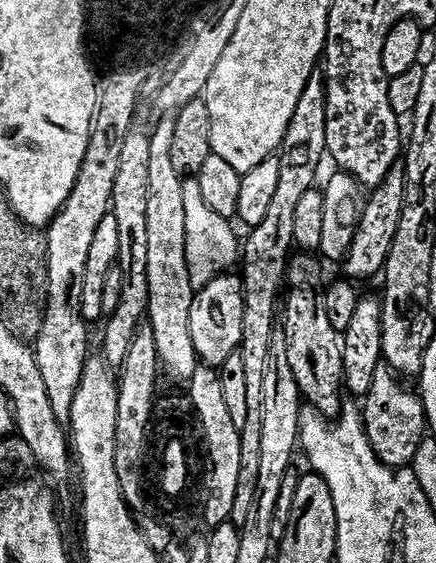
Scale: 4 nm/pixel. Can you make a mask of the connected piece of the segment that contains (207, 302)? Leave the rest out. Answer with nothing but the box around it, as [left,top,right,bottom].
[188,274,244,368]

